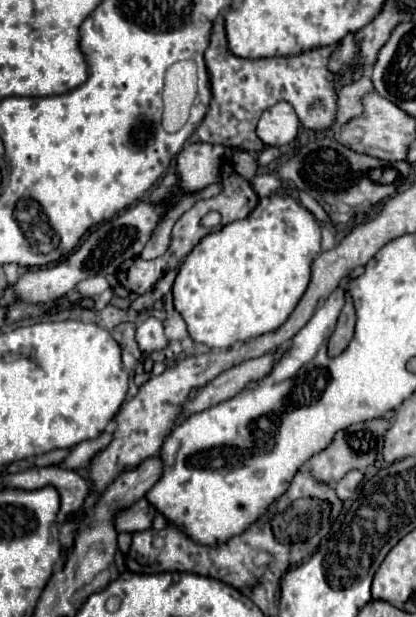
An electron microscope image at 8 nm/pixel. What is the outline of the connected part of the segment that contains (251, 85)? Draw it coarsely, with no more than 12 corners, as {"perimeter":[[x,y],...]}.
{"perimeter":[[223,16],[205,62],[211,106],[189,142],[261,154],[255,126],[289,102],[323,132],[325,86],[339,48],[245,60],[229,52]]}

